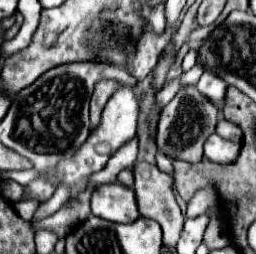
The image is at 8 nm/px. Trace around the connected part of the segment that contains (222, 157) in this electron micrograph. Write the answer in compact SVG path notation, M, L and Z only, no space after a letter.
M212 134L206 144L204 144L204 156L216 164L230 164L234 162L236 154L240 150L240 144L228 142L224 138L220 138L218 134Z

